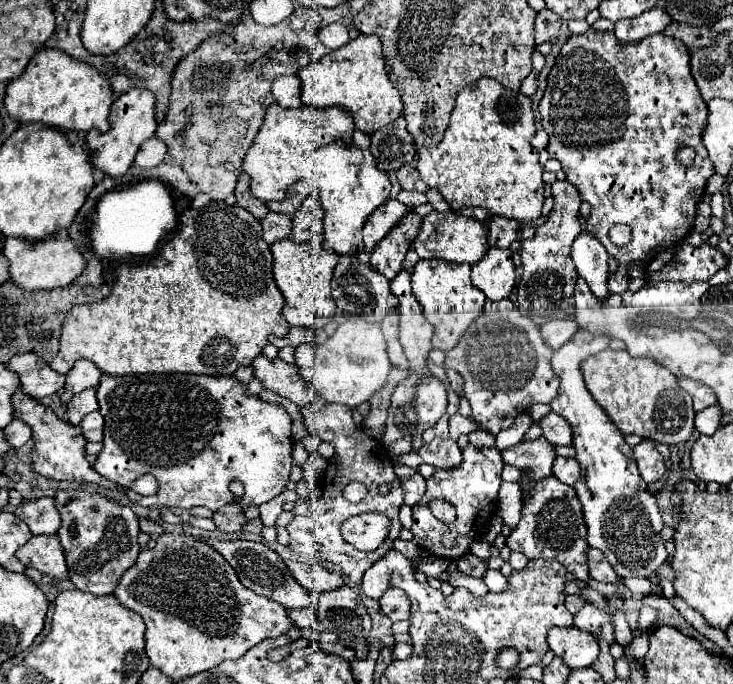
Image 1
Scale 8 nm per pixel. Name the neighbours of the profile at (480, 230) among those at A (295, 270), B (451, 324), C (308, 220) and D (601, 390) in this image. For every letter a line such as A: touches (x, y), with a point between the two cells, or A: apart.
A: apart
B: touches (447, 261)
C: apart
D: apart

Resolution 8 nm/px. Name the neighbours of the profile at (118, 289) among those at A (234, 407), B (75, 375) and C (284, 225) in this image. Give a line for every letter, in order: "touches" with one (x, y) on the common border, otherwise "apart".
A: touches (167, 372)
B: touches (86, 359)
C: touches (262, 234)

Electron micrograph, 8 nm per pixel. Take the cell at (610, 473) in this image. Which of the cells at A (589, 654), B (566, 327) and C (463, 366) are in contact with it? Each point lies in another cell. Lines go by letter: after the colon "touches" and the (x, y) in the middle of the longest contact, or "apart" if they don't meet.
A: apart
B: touches (567, 341)
C: touches (556, 375)

